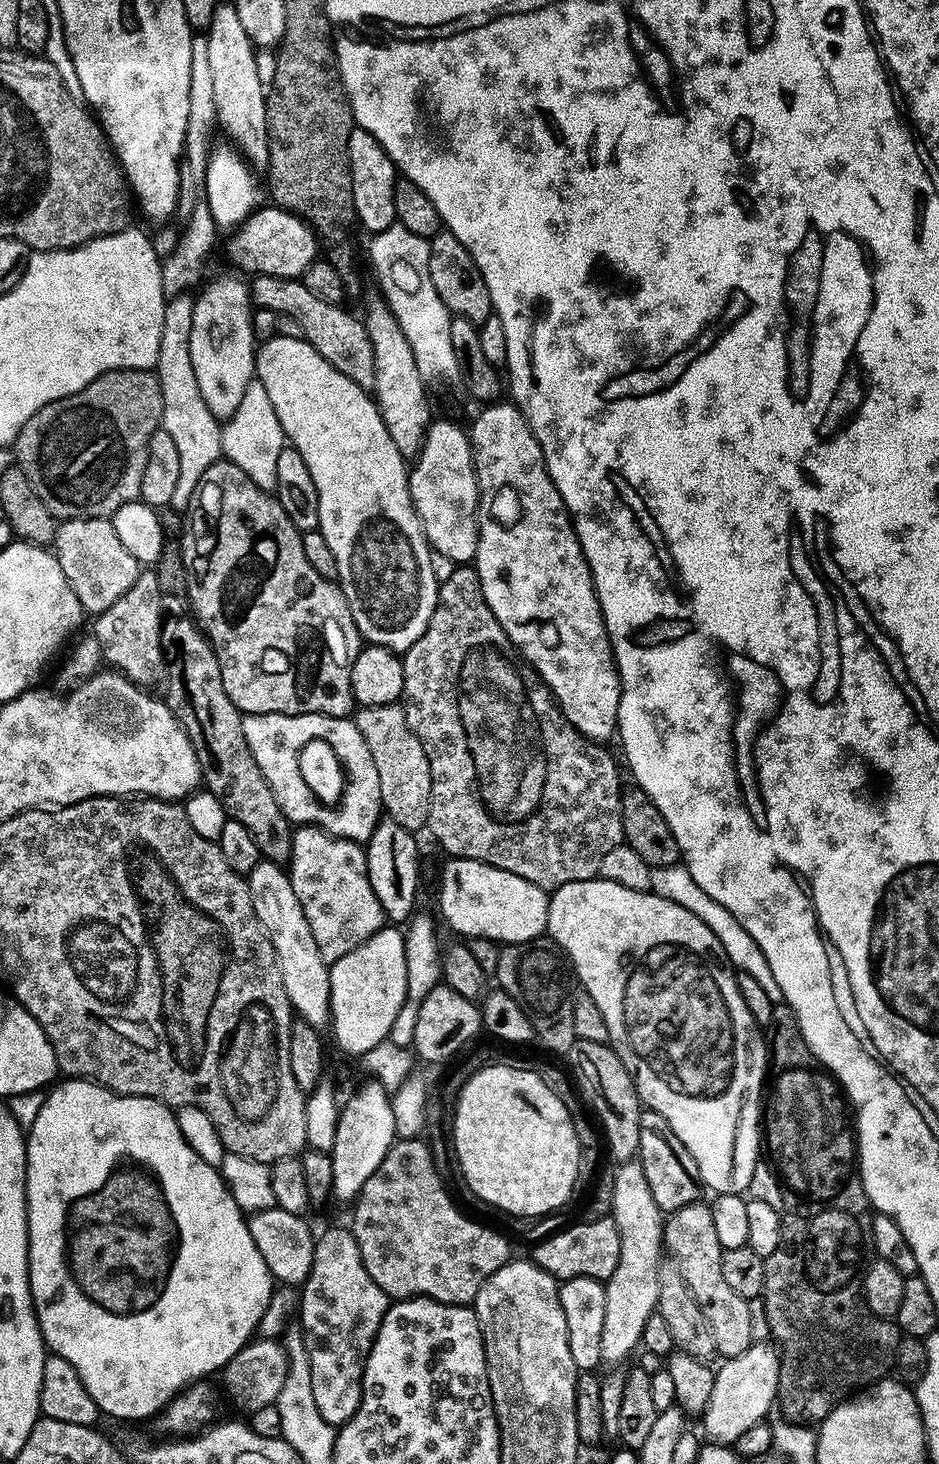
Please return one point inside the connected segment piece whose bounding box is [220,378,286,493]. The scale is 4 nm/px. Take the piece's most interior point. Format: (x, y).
(252, 438)

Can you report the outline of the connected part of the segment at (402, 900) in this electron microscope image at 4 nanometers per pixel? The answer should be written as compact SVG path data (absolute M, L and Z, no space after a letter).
M384 818L374 830L372 837L366 841L366 866L368 867L370 886L381 903L385 917L392 922L407 921L417 911L416 891L420 888L420 848L416 845L417 837L408 832L398 822Z

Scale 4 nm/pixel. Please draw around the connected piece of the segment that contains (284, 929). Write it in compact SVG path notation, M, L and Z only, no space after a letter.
M261 859L247 877L250 898L254 902L254 914L268 932L270 942L276 951L276 961L282 970L282 982L290 998L295 1015L310 1022L314 1027L323 1029L329 1023L330 1010L330 964L319 954L318 943L310 932L310 925L299 905L298 897L291 888L291 878L279 864L272 860Z

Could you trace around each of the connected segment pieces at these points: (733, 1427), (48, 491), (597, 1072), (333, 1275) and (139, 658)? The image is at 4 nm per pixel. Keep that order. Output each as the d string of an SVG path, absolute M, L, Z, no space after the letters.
M753 1343L742 1354L727 1357L724 1365L715 1369L714 1390L710 1394L708 1407L702 1413L703 1435L708 1435L711 1443L735 1445L746 1430L765 1423L770 1404L777 1399L780 1368L779 1351L771 1343L768 1344Z
M119 368L94 378L94 382L90 382L90 386L86 386L66 398L58 398L53 404L47 404L42 410L38 410L38 414L34 414L30 418L30 422L26 422L26 426L22 426L22 430L18 434L14 445L14 451L16 451L15 463L26 474L26 478L30 478L30 482L34 482L34 490L38 490L38 498L42 498L42 502L46 502L46 506L50 509L52 515L61 521L78 518L111 518L124 503L140 500L142 473L146 471L146 454L150 446L150 434L154 434L161 428L162 418L163 394L157 373L146 368Z
M586 1039L576 1040L571 1050L566 1053L566 1060L569 1060L573 1068L571 1071L579 1095L595 1115L596 1112L600 1115L599 1127L602 1129L602 1140L606 1145L607 1155L609 1152L616 1162L631 1161L640 1150L638 1122L642 1105L640 1095L636 1093L632 1075L626 1070L625 1064L618 1058L617 1052L610 1044Z
M347 1227L328 1228L316 1236L312 1269L298 1292L298 1324L304 1334L304 1346L310 1364L310 1390L314 1392L314 1406L318 1406L318 1414L322 1414L328 1424L339 1426L354 1418L362 1402L364 1363L388 1313L389 1303L390 1297L382 1290L382 1286L370 1278L370 1270L366 1270L358 1244Z
M144 570L139 573L134 584L118 600L108 609L102 610L94 620L96 622L94 638L100 647L103 663L127 676L132 683L141 686L156 684L159 680L161 683L166 676L166 657L164 647L160 645L160 627L164 624L166 609L160 600L164 601L155 571Z

